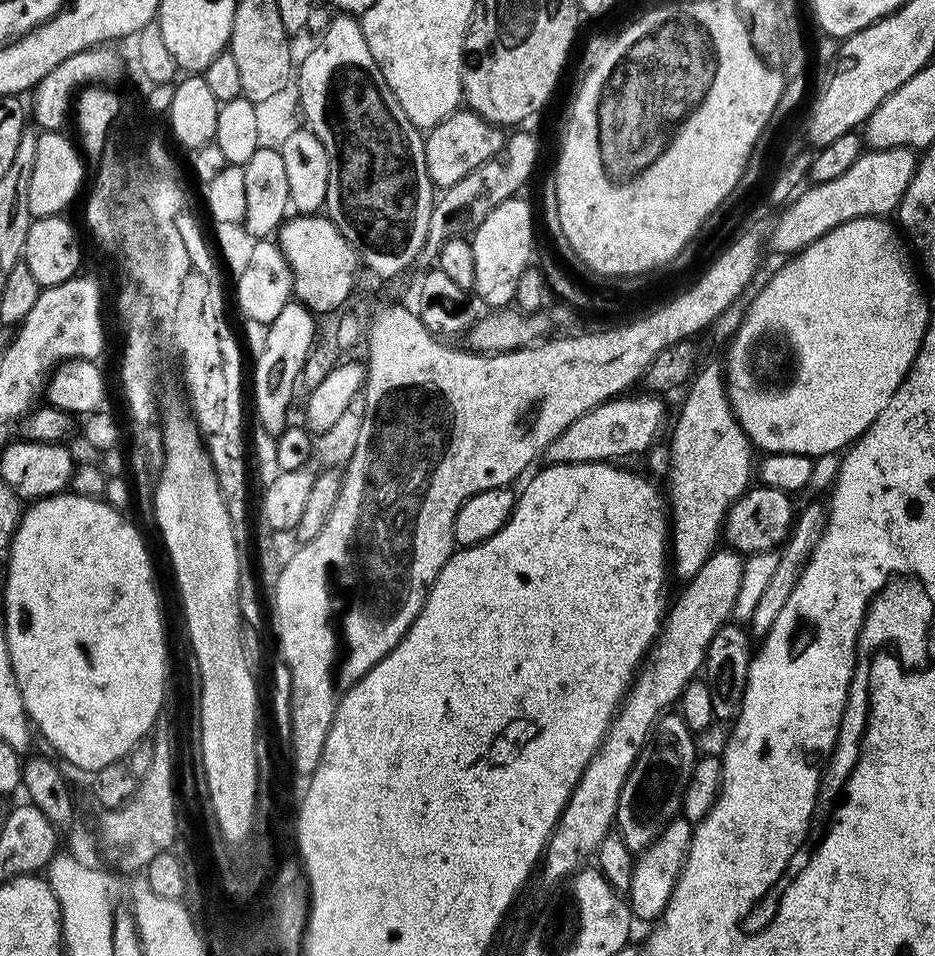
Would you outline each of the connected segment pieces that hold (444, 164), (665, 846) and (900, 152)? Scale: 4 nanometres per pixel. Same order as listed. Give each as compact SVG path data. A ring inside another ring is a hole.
M457 110L452 116L446 117L427 133L424 142L426 170L433 185L443 190L454 186L454 182L462 182L470 170L482 166L482 162L503 148L506 136L500 132L503 131L497 125L488 123L471 110Z
M683 818L672 820L664 827L660 837L645 852L641 852L635 857L632 865L632 881L626 893L626 900L632 909L633 917L637 921L655 922L666 910L668 899L678 882L684 860L690 850L693 827L689 820Z
M887 148L887 149L873 149L865 151L863 155L860 156L857 162L854 162L854 165L850 166L848 170L844 174L842 174L839 178L834 178L831 182L820 183L820 184L812 184L807 188L808 190L803 189L782 211L784 211L778 218L778 222L775 224L774 228L771 227L769 236L768 236L768 246L778 254L782 254L781 256L793 256L797 255L802 249L805 249L806 246L812 245L814 241L818 238L825 236L826 233L830 231L830 229L836 229L838 225L845 224L848 221L856 220L858 217L866 217L866 216L878 216L883 217L889 215L888 212L892 211L892 213L899 207L901 198L904 197L905 190L907 190L909 186L909 182L912 181L913 174L916 172L916 165L918 163L917 153L913 149L908 148Z

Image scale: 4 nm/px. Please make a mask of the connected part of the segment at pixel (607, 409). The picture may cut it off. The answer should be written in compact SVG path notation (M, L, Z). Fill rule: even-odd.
M643 394L644 396L619 396L615 400L608 400L599 404L594 410L588 411L577 421L572 422L550 444L545 452L545 459L551 464L587 464L605 463L619 460L622 456L628 456L634 452L642 452L648 449L659 436L666 418L666 410L661 397L654 394Z

